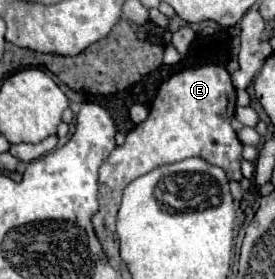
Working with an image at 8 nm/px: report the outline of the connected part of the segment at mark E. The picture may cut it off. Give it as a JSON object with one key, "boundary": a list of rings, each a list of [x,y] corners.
{"boundary":[[[200,66],[170,76],[158,90],[150,116],[128,132],[124,146],[114,148],[108,160],[100,166],[100,216],[106,234],[116,240],[116,212],[122,190],[138,176],[156,166],[172,164],[190,156],[202,156],[210,164],[220,166],[230,180],[242,180],[242,142],[234,134],[230,120],[234,118],[236,90],[224,66]]]}

